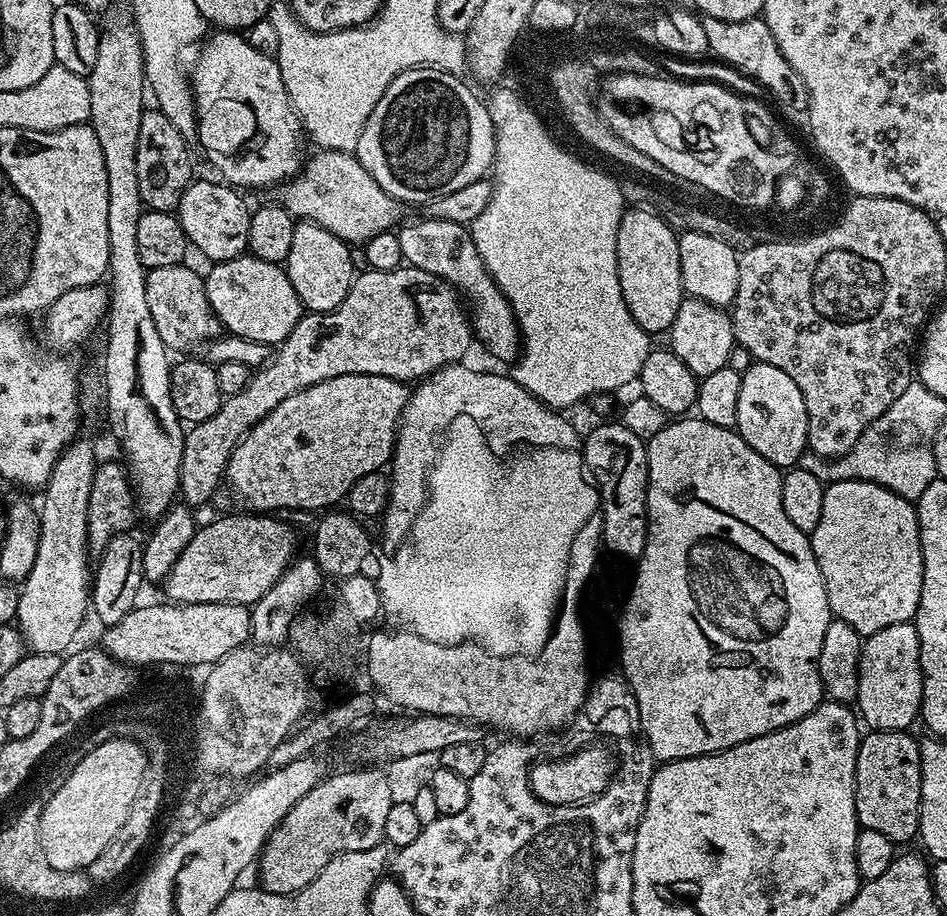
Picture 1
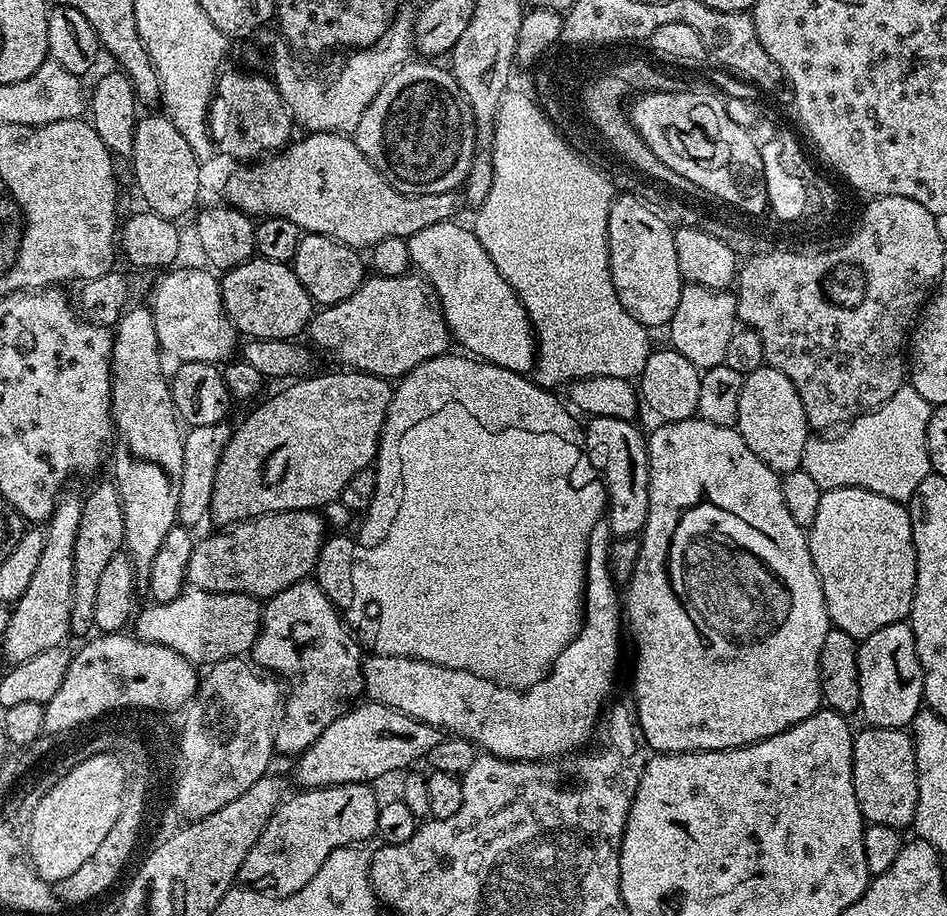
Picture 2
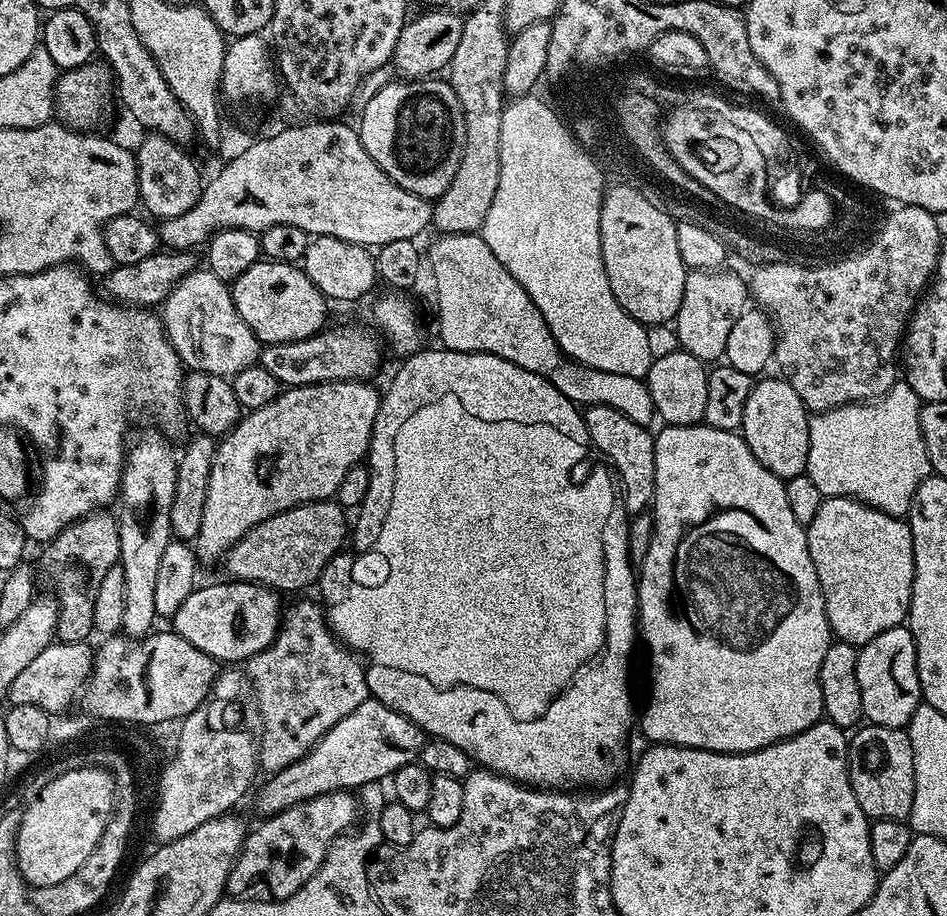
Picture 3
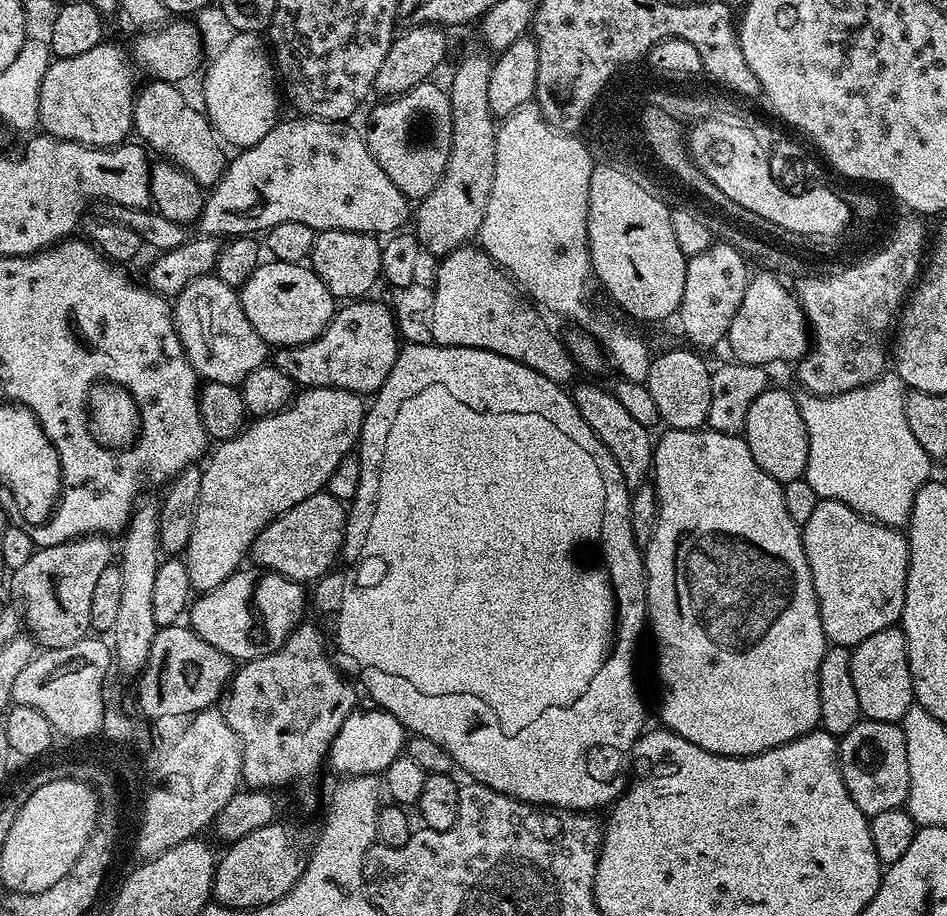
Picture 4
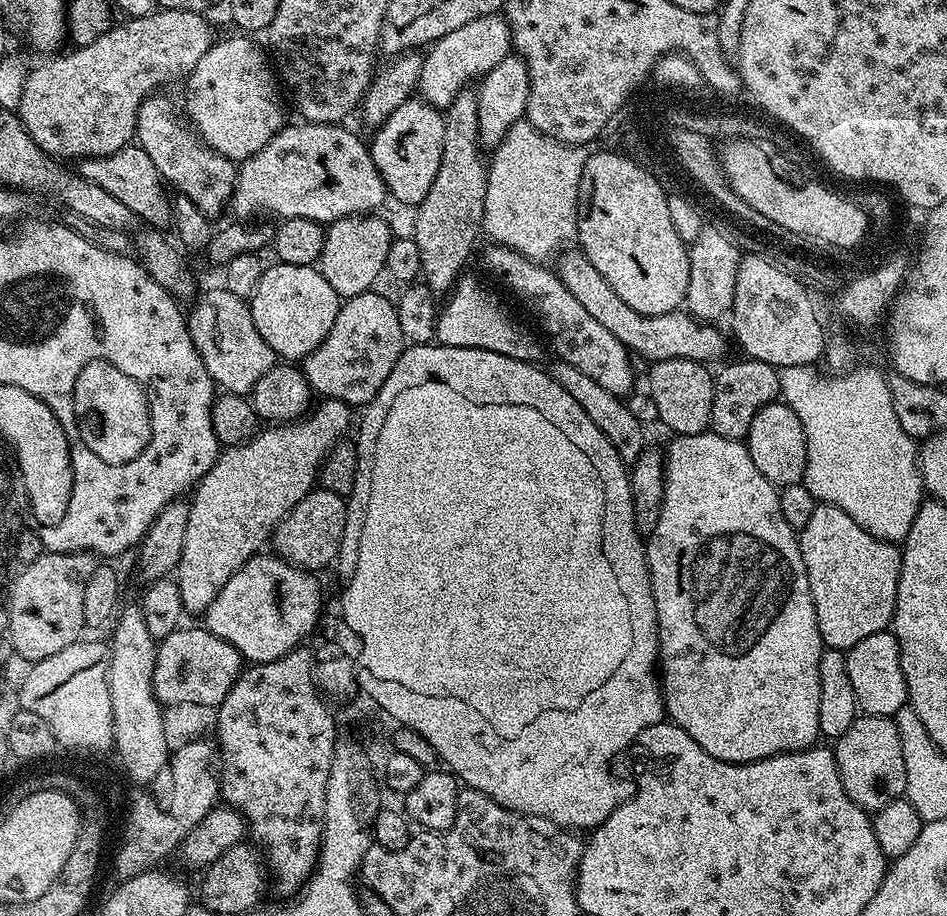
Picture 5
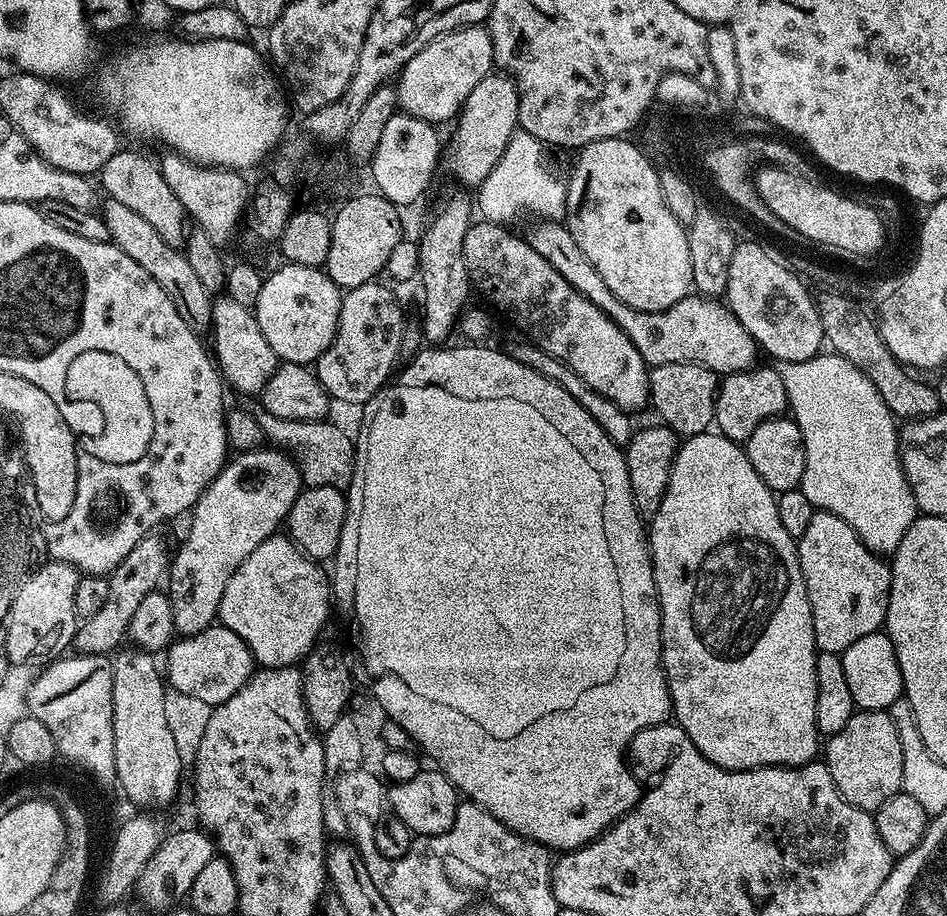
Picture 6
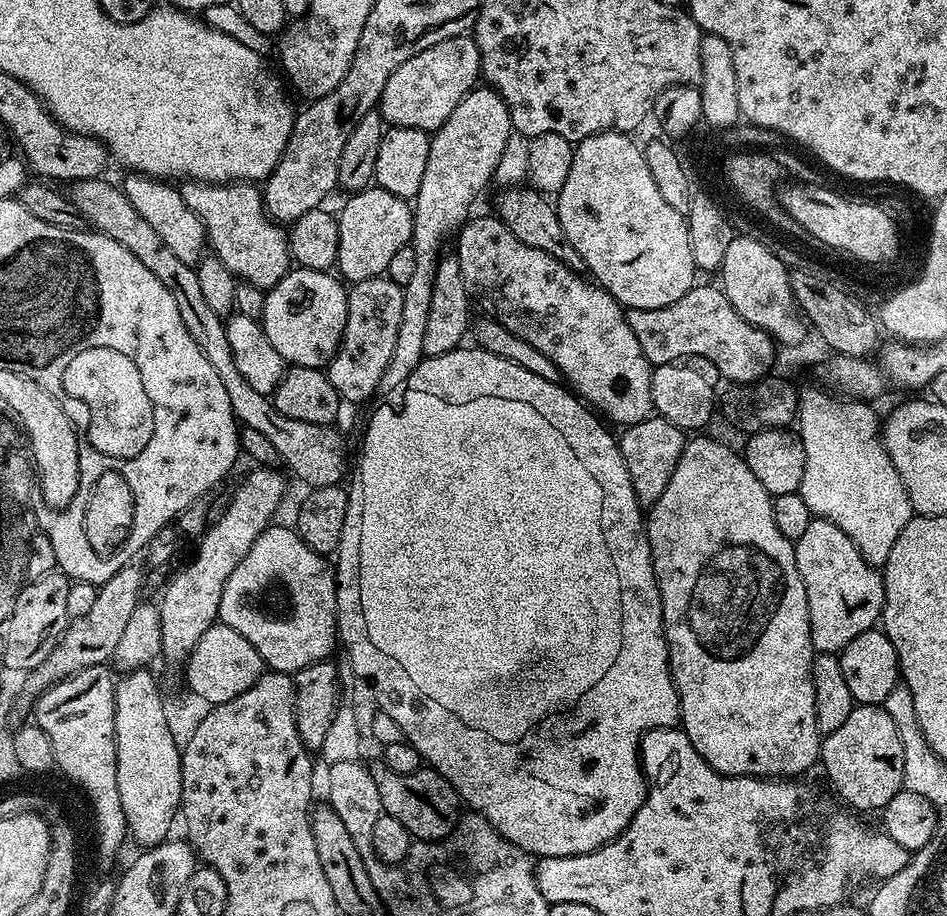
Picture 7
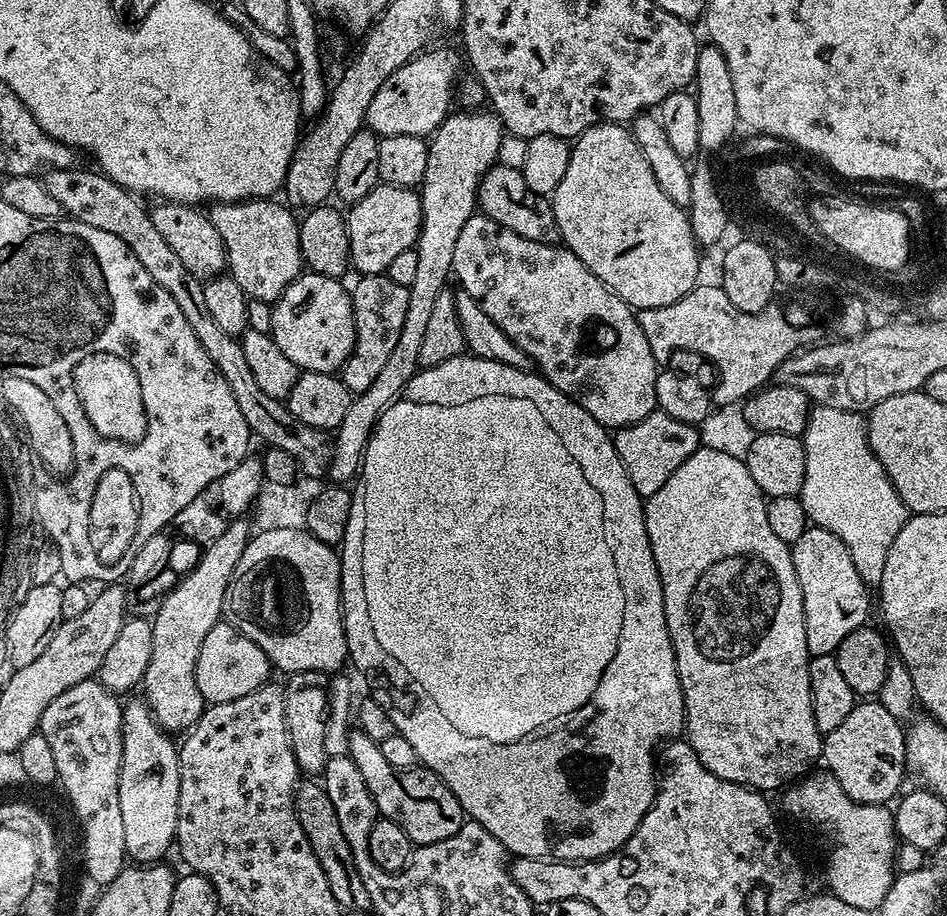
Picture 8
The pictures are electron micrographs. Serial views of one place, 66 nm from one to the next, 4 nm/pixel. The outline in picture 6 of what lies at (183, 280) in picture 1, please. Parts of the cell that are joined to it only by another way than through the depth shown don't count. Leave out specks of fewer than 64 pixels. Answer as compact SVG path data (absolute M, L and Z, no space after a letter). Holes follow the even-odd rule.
M217 299L212 306L211 355L216 361L217 368L220 369L221 377L231 387L233 384L238 391L255 397L266 386L266 382L270 382L270 374L274 374L278 358L270 342L266 342L266 334L262 334L262 326L258 326L255 311L246 306L238 306L238 302L233 300L220 299Z

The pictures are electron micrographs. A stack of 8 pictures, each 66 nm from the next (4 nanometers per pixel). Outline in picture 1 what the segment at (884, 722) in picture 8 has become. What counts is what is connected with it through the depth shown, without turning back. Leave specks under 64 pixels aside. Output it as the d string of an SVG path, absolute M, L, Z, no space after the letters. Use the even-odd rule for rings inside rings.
M869 731L861 739L856 763L856 816L860 826L886 834L897 846L903 846L907 840L915 841L920 830L920 744L908 735L912 734Z

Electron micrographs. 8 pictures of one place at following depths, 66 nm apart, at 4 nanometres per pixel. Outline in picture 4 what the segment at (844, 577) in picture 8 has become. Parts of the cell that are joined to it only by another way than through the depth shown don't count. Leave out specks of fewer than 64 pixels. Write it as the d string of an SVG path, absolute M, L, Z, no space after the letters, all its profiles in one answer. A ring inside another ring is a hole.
M817 499L802 535L829 645L851 650L870 634L899 625L908 577L908 538L901 529L860 516L837 500Z

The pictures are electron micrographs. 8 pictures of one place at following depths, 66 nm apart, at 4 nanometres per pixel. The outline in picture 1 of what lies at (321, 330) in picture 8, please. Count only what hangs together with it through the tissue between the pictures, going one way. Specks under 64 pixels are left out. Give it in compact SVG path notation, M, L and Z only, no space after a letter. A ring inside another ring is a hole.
M245 254L233 260L213 263L209 268L212 269L204 276L206 298L210 302L214 314L220 319L221 325L231 335L250 338L254 342L262 342L269 346L278 346L300 321L302 315L300 299L298 294L294 294L294 286L290 286L290 278L281 265L262 262L262 258Z

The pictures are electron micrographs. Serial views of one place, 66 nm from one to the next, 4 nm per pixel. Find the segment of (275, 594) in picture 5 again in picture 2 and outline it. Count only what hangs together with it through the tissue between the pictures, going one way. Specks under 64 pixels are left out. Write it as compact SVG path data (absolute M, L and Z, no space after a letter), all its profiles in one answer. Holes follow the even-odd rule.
M189 587L170 602L149 605L135 613L135 638L166 646L197 666L211 666L219 660L243 657L251 653L256 637L260 635L261 601L241 592L207 592Z

